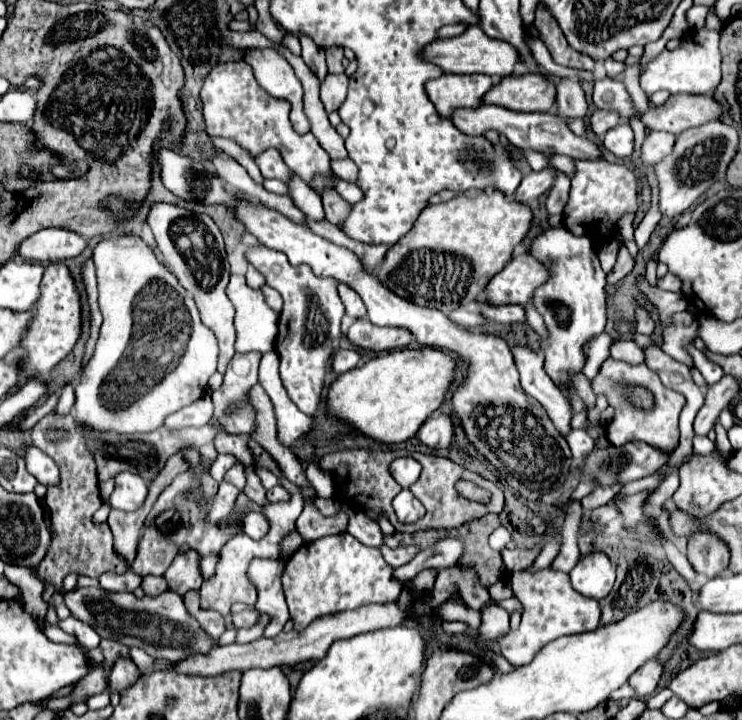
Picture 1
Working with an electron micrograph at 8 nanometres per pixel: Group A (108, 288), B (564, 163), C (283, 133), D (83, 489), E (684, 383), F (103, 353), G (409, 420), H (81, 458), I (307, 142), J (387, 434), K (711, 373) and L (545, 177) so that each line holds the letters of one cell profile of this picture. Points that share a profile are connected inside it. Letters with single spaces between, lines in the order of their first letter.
A F
B
C I
D H
E
G J
K
L

